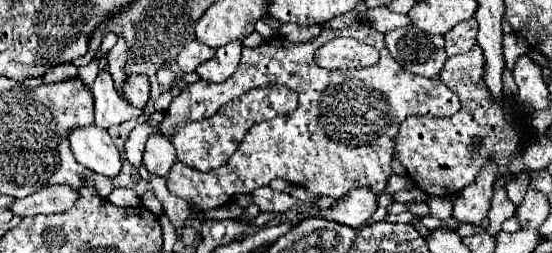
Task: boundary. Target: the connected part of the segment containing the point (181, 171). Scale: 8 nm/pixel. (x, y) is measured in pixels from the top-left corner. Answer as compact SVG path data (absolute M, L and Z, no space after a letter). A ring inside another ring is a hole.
M356 21L354 25L346 27L346 29L322 29L322 33L308 41L308 43L292 43L282 35L276 35L268 41L264 41L260 47L250 49L244 47L242 51L242 59L238 63L238 69L234 71L234 75L224 81L224 83L208 83L208 81L198 81L192 85L186 85L170 103L168 113L162 121L162 135L166 139L170 139L172 131L176 131L176 127L184 125L184 123L192 123L192 121L202 121L208 119L210 115L214 115L224 103L230 103L234 97L244 95L250 89L256 87L270 87L270 85L284 85L290 87L298 93L298 107L292 113L286 113L284 117L276 117L264 123L254 125L248 135L242 141L242 147L236 149L236 155L232 155L228 159L226 165L212 169L210 173L202 173L196 171L184 163L174 161L174 165L170 167L168 175L166 175L166 185L168 191L186 199L188 203L200 207L202 211L208 209L218 209L226 203L230 203L230 197L234 199L234 195L238 193L250 193L256 187L264 187L268 185L272 179L280 177L292 185L304 187L316 195L348 195L350 189L354 187L362 187L368 185L376 195L380 195L386 187L388 177L392 175L392 155L394 155L394 145L396 145L396 135L398 135L398 127L400 123L408 117L408 115L428 115L428 117L450 117L460 109L460 99L456 97L454 91L450 91L444 83L440 83L440 79L424 79L412 73L406 73L400 63L396 63L390 55L390 51L386 51L386 43L384 43L384 33L378 33L372 25ZM334 37L354 37L354 39L362 39L368 45L374 45L380 51L380 61L372 67L366 69L346 69L346 71L330 71L324 69L320 65L316 65L314 61L314 51L318 47L322 47L326 41L334 39Z

